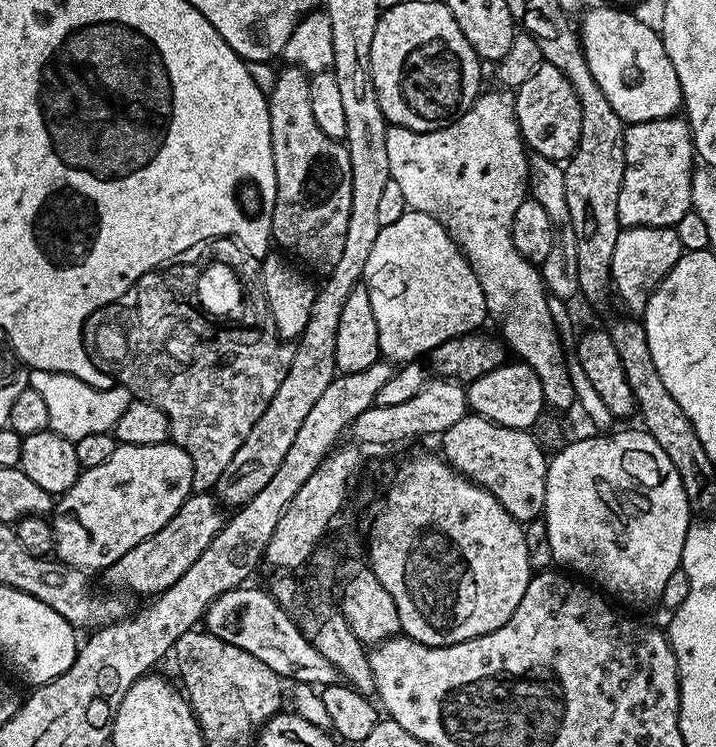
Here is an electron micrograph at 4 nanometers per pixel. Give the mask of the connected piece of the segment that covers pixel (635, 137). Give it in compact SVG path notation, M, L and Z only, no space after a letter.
M677 114L627 125L624 129L624 153L626 166L622 190L618 194L621 229L638 226L675 228L692 211L692 173L698 160L687 119Z

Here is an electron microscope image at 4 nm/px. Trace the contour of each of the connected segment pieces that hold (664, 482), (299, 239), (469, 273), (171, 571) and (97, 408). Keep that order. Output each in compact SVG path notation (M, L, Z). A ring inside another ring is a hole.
M643 430L615 432L613 431L611 434L592 434L596 436L588 436L585 440L576 440L573 444L572 441L565 443L564 449L555 453L548 460L546 502L544 503L542 519L546 522L552 558L557 565L569 564L573 568L571 571L577 577L591 582L597 589L607 593L609 597L617 596L618 599L625 600L628 604L652 604L654 602L656 604L661 599L670 574L682 568L680 559L682 558L682 550L690 523L690 509L686 498L686 490L682 490L682 478L678 478L678 470L674 470L674 462L670 462L670 458L666 458L666 450L662 450L662 446L658 446L658 442L654 442L654 438L649 432Z
M284 66L279 69L274 90L268 96L268 113L270 114L270 142L272 143L272 157L274 158L274 174L276 175L276 205L270 209L270 225L272 236L285 248L285 253L293 252L297 261L305 260L312 268L317 268L320 274L327 274L342 254L342 246L346 243L346 226L350 223L350 154L341 141L330 138L330 134L322 134L318 122L314 122L314 109L310 106L310 76L299 66Z
M409 210L398 218L398 222L390 222L390 226L381 228L364 267L362 283L368 287L370 310L374 310L374 322L378 322L381 357L397 365L421 359L442 346L442 342L475 333L479 329L476 327L485 322L488 315L482 286L467 257L448 229L428 213Z
M198 492L189 496L174 514L174 518L162 526L162 530L150 534L150 538L138 542L134 550L122 554L118 562L103 569L102 576L109 584L107 587L112 590L129 588L140 596L152 598L174 586L174 582L178 582L178 578L182 578L182 574L186 574L186 570L190 570L191 564L201 556L202 550L214 542L214 534L218 534L226 519L225 513L220 511L222 508L215 495Z
M41 368L28 372L28 386L38 390L38 395L46 402L46 410L50 414L49 429L73 442L78 438L86 438L86 434L112 432L118 418L122 418L122 410L126 410L126 406L134 399L127 387L95 388L70 374Z

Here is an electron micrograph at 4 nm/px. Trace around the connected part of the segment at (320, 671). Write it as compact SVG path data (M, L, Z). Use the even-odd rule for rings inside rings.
M241 586L218 594L204 612L202 624L206 631L214 634L214 638L222 638L222 642L230 642L230 646L246 650L246 654L254 654L258 662L266 662L285 681L313 686L337 683L340 671L304 637L293 613L280 605L271 591L252 587Z

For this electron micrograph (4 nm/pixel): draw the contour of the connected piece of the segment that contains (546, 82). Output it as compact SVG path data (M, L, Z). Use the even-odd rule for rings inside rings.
M540 64L522 86L515 89L517 126L527 147L557 162L567 161L576 153L582 134L582 106L574 86L558 70L558 66Z

